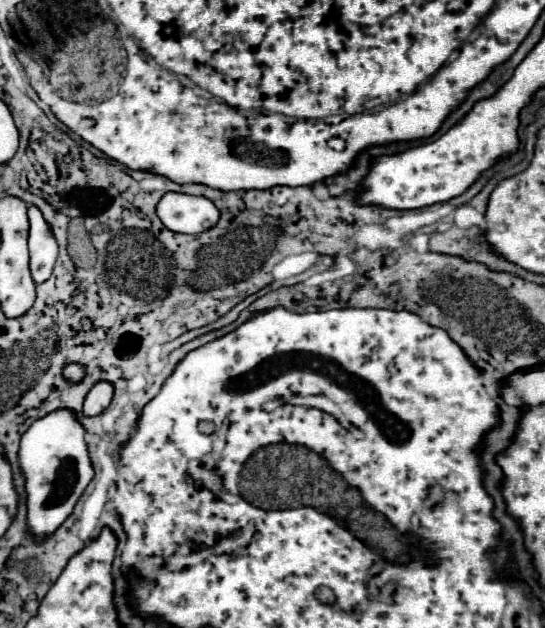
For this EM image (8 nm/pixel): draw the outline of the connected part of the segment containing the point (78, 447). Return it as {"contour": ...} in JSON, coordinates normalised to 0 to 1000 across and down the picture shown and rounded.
{"contour":[[[99,653],[84,659],[40,694],[37,742],[48,758],[51,841],[70,860],[95,850],[132,818],[136,803],[172,758],[154,694],[158,685],[143,666],[136,666],[132,653]]]}

